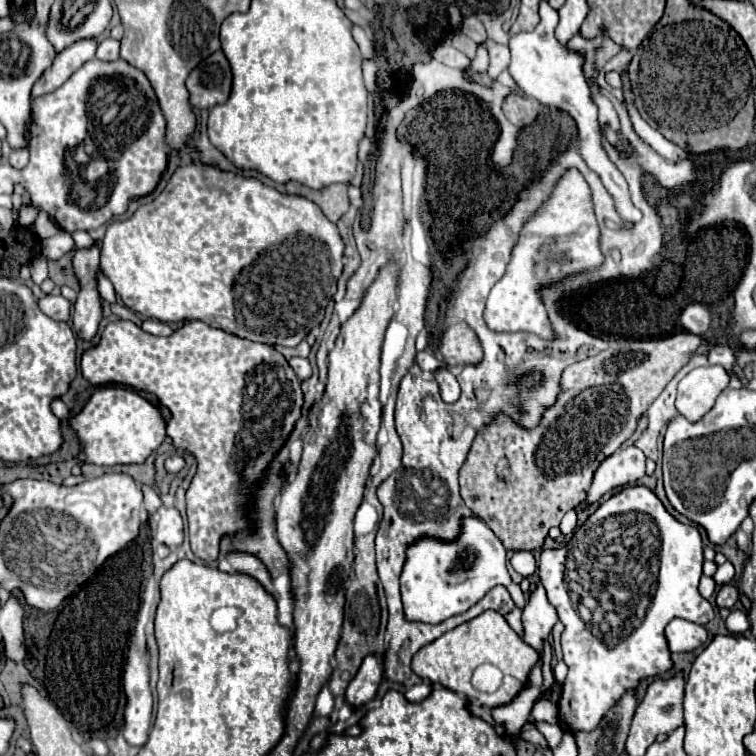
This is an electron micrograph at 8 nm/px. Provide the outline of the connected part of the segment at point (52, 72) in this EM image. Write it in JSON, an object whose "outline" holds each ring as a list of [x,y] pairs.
{"outline":[[[79,39],[61,53],[57,53],[49,71],[45,71],[45,75],[41,75],[41,79],[35,83],[33,97],[55,91],[61,83],[65,83],[65,79],[69,79],[69,75],[73,75],[73,71],[77,71],[85,61],[95,57],[95,49],[97,39]]]}

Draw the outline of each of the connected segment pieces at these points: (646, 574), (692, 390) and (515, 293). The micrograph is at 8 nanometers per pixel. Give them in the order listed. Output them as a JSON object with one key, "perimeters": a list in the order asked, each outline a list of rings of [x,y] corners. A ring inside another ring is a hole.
{"perimeters":[[[[645,485],[623,487],[619,493],[603,501],[581,527],[577,527],[567,545],[541,553],[539,579],[547,589],[549,603],[553,603],[559,619],[565,625],[561,649],[569,673],[561,683],[559,697],[559,719],[563,729],[569,733],[593,731],[603,721],[605,713],[617,705],[625,693],[639,687],[643,677],[657,677],[673,667],[671,651],[665,639],[667,623],[675,617],[697,621],[699,625],[713,619],[711,603],[699,595],[701,567],[703,543],[697,527],[679,523],[663,507],[659,497]],[[583,585],[621,585],[621,591],[617,591],[617,595],[609,591],[607,595],[597,589],[597,597],[593,597],[593,591],[585,589]]],[[[723,367],[693,369],[679,381],[677,411],[689,421],[701,419],[713,407],[717,395],[729,385],[729,379]]],[[[571,167],[559,177],[541,207],[523,223],[519,239],[511,249],[507,271],[487,297],[483,313],[487,327],[495,333],[533,333],[547,341],[555,339],[555,329],[541,299],[541,289],[565,277],[597,271],[603,261],[601,229],[593,211],[591,189],[581,171]]]]}

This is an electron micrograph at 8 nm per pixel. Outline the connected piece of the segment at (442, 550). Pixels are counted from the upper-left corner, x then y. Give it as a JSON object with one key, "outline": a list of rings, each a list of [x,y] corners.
{"outline":[[[461,517],[461,531],[451,541],[445,541],[439,537],[419,537],[405,547],[405,565],[401,571],[401,599],[403,599],[403,613],[405,613],[407,621],[435,623],[435,625],[443,623],[445,619],[449,619],[453,615],[469,611],[495,585],[503,585],[511,593],[517,607],[525,605],[525,597],[523,597],[519,585],[513,583],[513,579],[507,571],[505,547],[493,535],[493,531],[487,527],[487,523],[481,521],[479,517]]]}

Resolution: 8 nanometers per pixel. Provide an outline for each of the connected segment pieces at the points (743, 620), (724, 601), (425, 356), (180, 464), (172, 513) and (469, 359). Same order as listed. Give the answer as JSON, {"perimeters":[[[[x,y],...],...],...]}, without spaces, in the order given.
{"perimeters":[[[[731,611],[731,615],[725,619],[725,625],[731,633],[745,633],[751,625],[743,611]]],[[[723,585],[723,587],[719,589],[719,593],[717,593],[717,605],[731,609],[731,607],[735,605],[737,597],[739,597],[739,591],[737,591],[735,585]]],[[[419,351],[415,355],[415,361],[423,371],[435,371],[439,365],[443,365],[443,361],[439,361],[431,351]]],[[[171,455],[171,457],[167,457],[167,461],[165,461],[165,469],[167,469],[167,473],[177,475],[183,467],[185,467],[185,459],[183,459],[181,455]]],[[[159,507],[155,515],[155,537],[167,547],[183,543],[183,519],[175,507]]],[[[465,323],[445,327],[437,349],[449,367],[481,361],[481,347]]]]}

